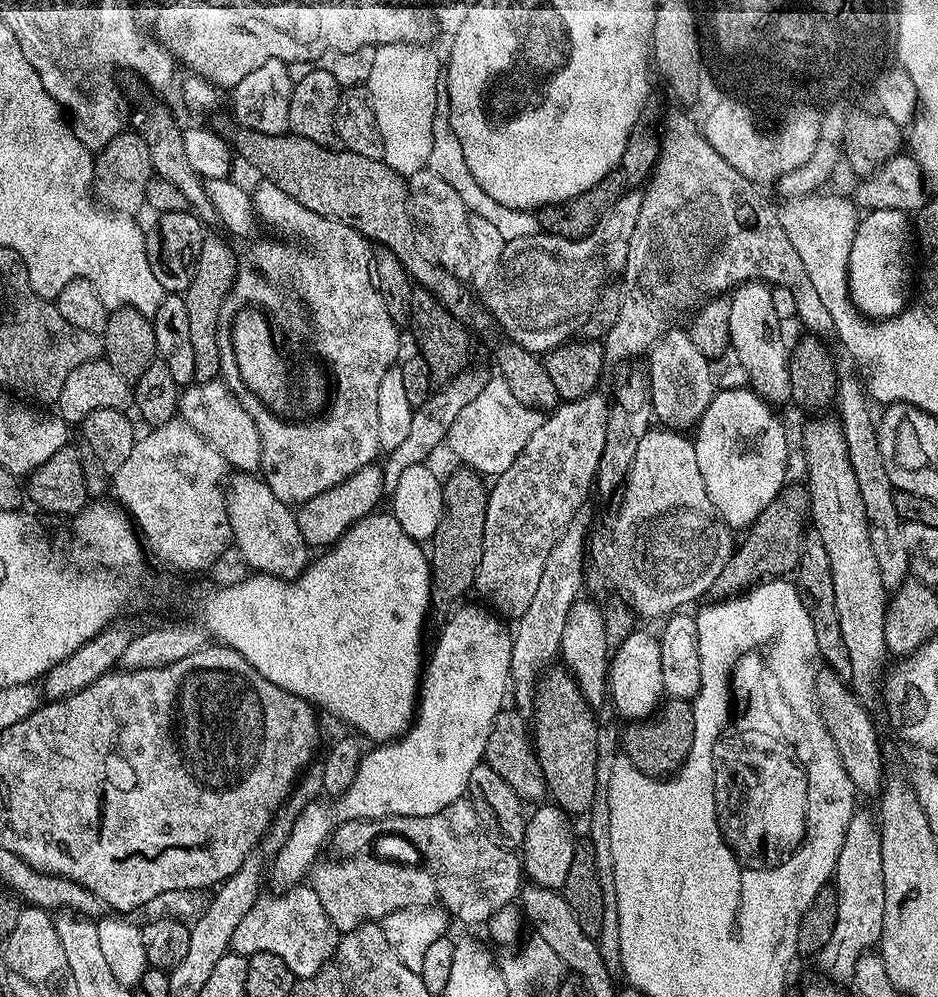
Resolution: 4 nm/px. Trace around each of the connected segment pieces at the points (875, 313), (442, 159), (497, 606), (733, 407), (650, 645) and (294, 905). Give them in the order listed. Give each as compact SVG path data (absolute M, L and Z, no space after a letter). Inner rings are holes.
M882 208L865 211L859 217L853 249L850 250L848 286L853 306L861 315L875 321L886 320L905 310L909 303L908 251L911 248L913 251L914 236L910 231L909 213ZM884 260L892 261L884 265Z
M444 106L437 107L436 110L434 147L430 149L428 168L458 193L458 198L462 198L471 215L481 215L482 218L486 218L505 240L510 241L519 236L532 236L535 232L541 231L540 217L535 211L502 206L502 202L494 202L494 198L490 198L490 194L486 194L486 190L482 190L482 186L474 182L474 174L470 174L470 169L466 166L466 157L462 155L462 142L458 142L458 134L454 134L447 107Z
M591 394L577 400L565 400L551 409L544 416L542 426L534 430L530 442L522 446L522 454L518 454L518 458L510 462L510 470L495 477L493 484L496 485L492 484L488 492L482 558L474 588L476 592L480 591L479 599L491 611L509 621L519 621L520 616L526 614L530 602L534 602L534 593L538 591L542 570L546 570L546 558L550 558L550 550L554 550L558 538L564 536L564 531L571 526L577 512L585 507L584 499L587 498L588 491L593 491L599 460L606 444L610 405L607 395L598 395Z
M721 387L713 396L710 406L706 406L694 435L698 470L702 470L702 482L706 482L710 502L714 502L717 514L733 530L747 529L756 521L758 514L762 514L770 502L774 502L781 488L785 487L784 463L788 460L788 440L784 437L783 422L772 413L775 411L757 392L753 392L751 387L743 387Z
M633 630L632 633L622 642L621 646L614 650L608 666L607 693L610 695L610 704L617 717L625 716L625 721L639 722L649 719L659 709L664 696L662 686L662 650L659 639L648 632Z
M292 886L281 891L277 900L257 899L232 935L231 951L239 956L253 956L259 952L278 954L286 966L290 966L293 977L316 976L324 965L336 954L342 933L330 922L318 894L310 886Z

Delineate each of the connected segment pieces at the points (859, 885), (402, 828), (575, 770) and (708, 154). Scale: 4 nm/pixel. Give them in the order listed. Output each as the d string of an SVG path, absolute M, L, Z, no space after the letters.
M857 810L846 826L846 838L836 855L834 887L838 894L838 918L830 942L818 954L820 968L827 979L851 981L858 958L879 945L882 934L882 914L886 914L886 890L882 882L882 846L880 826L875 815Z
M467 799L455 800L453 804L446 806L444 810L438 810L436 814L429 816L387 816L381 820L351 820L336 827L336 831L330 837L331 847L336 847L341 857L359 856L375 842L379 836L384 836L387 832L393 832L396 836L401 836L404 840L409 840L418 851L424 855L423 863L426 865L432 877L436 880L436 894L439 903L446 909L449 917L461 920L464 924L483 925L489 921L494 904L488 901L488 892L495 888L504 887L506 891L515 893L522 884L522 860L515 851L501 846L486 831L480 816L476 813L476 807Z
M553 667L547 673L546 679L539 689L538 699L534 704L534 713L536 712L536 724L534 720L534 745L536 757L542 766L542 774L548 787L547 795L550 797L551 803L567 812L569 816L579 818L580 815L583 817L590 812L591 803L594 802L595 760L598 758L599 726L597 724L597 713L586 702L586 698L582 698L582 694L576 685L576 679L572 677L571 672L563 667L556 667Z
M671 111L665 117L659 162L643 191L641 213L638 214L633 237L630 238L627 262L622 273L624 296L619 297L618 322L610 330L611 339L608 353L605 354L607 361L643 357L677 323L676 319L683 312L691 313L708 299L725 295L751 280L790 290L795 317L809 335L828 338L824 336L831 337L835 333L831 315L817 295L793 243L778 222L777 205L767 204L755 190L753 181L738 174L738 170L734 170L734 166L730 166L730 162L726 162L726 158L722 158L714 146L710 146L697 121L695 124L682 112Z

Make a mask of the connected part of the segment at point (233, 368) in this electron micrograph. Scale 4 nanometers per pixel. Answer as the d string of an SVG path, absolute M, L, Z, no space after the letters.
M261 179L259 183L257 188L251 189L252 205L256 208L257 217L288 236L297 236L298 239L305 240L310 246L308 248L314 250L315 255L324 261L320 268L312 268L312 272L308 272L308 277L302 284L306 304L314 310L319 323L327 329L323 347L335 361L340 383L332 390L334 400L326 416L321 419L314 418L309 424L292 425L272 413L275 411L269 405L261 404L260 399L244 385L232 340L223 336L218 338L218 346L224 353L219 379L227 384L228 389L238 398L238 402L242 402L242 406L258 426L262 442L259 475L264 484L270 486L270 490L274 490L274 498L278 498L283 504L299 506L310 498L316 498L318 494L338 486L346 478L362 470L362 466L373 463L377 459L376 455L381 455L382 449L378 442L378 382L382 382L382 374L386 374L386 370L390 370L397 363L401 329L394 322L394 318L390 318L386 306L382 306L382 298L376 292L372 281L372 252L369 241L356 229L342 222L331 220L322 214L314 214L314 210L306 210L302 202L294 202L294 198L286 194L286 190L278 190L278 186L274 186L270 181Z

